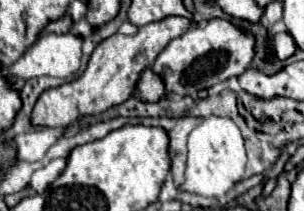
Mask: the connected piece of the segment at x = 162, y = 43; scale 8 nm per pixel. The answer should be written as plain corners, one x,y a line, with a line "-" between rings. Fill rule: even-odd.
165,16
163,20
151,22
143,26
135,36
123,36
115,34
107,40
103,40
91,54
91,60
87,64
87,70
73,82
49,88
41,94
33,108
33,124
39,126
51,126
51,128
63,128
67,130
77,118
87,114
101,114
103,110
125,102
133,96
135,84
141,76
141,72
149,66
153,66
157,54
177,36
181,36
185,30
195,26
197,22
183,16

